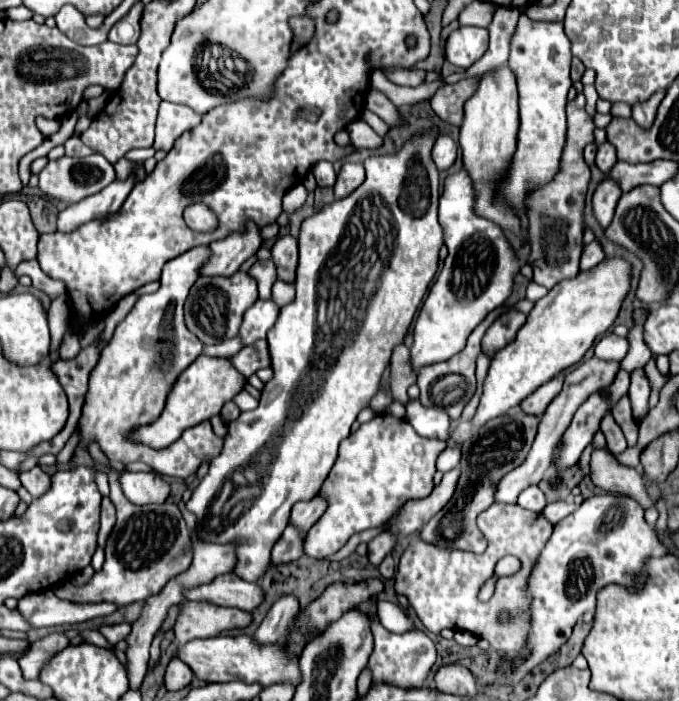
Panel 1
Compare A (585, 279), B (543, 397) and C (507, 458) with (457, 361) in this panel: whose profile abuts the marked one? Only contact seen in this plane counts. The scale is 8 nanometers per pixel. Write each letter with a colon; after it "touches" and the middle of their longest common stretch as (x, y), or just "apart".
A: touches (531, 309)
B: apart
C: apart

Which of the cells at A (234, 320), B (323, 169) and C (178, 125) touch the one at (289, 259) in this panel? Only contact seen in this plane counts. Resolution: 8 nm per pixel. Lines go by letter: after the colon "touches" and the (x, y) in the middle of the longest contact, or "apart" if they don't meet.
A: apart
B: apart
C: apart

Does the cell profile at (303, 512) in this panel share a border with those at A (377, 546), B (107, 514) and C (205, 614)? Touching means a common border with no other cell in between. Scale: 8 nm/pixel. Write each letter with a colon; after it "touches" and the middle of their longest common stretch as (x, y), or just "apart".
A: apart
B: apart
C: apart

